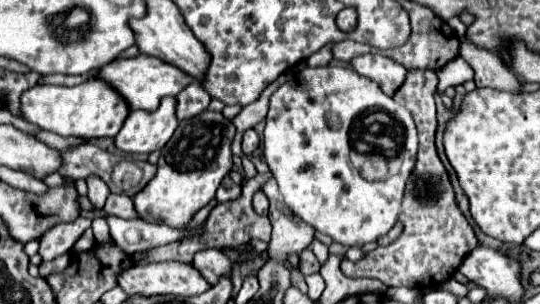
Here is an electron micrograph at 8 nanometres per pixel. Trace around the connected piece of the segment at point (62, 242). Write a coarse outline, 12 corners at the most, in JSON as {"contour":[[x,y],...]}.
{"contour":[[90,218],[60,222],[40,238],[38,254],[54,260],[66,254],[90,228]]}

